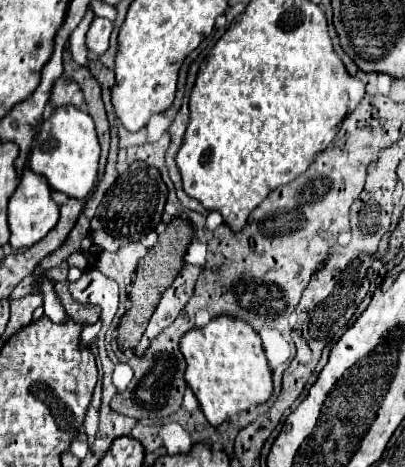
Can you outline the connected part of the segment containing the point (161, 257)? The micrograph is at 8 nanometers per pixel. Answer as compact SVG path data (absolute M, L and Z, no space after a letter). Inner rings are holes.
M173 219L165 233L159 235L159 241L155 247L149 249L149 253L139 261L137 265L137 271L135 271L135 279L131 283L131 291L129 291L129 309L127 313L123 315L117 331L119 331L119 337L117 337L117 345L121 351L131 351L137 347L141 335L145 333L145 327L147 327L147 321L153 313L153 307L157 305L161 293L165 287L169 287L173 283L173 279L177 277L177 273L181 271L183 267L183 255L187 251L187 245L191 243L193 239L193 225L187 221L187 219Z

